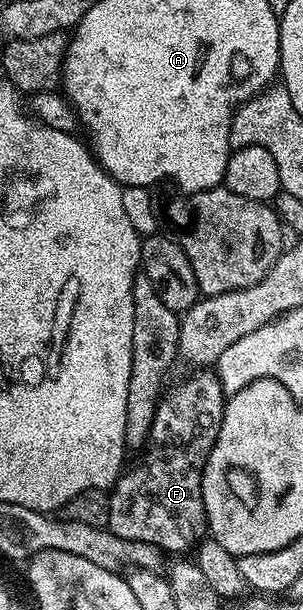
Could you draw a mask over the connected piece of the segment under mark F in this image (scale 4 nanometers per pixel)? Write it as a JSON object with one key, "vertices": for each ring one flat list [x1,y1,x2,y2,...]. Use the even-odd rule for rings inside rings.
{"vertices":[[201,367,190,373,193,374,186,381,179,382,173,390,170,388,157,402,153,426,149,432,147,448,144,450,145,462,134,469,126,468,109,493,111,519,108,529,112,533,123,539,151,543,166,554,177,553,173,555,188,554,185,553,188,549,189,552,196,550,206,536,207,522,201,486,203,471,217,442,227,400,225,388,221,386,221,378,212,368]]}

